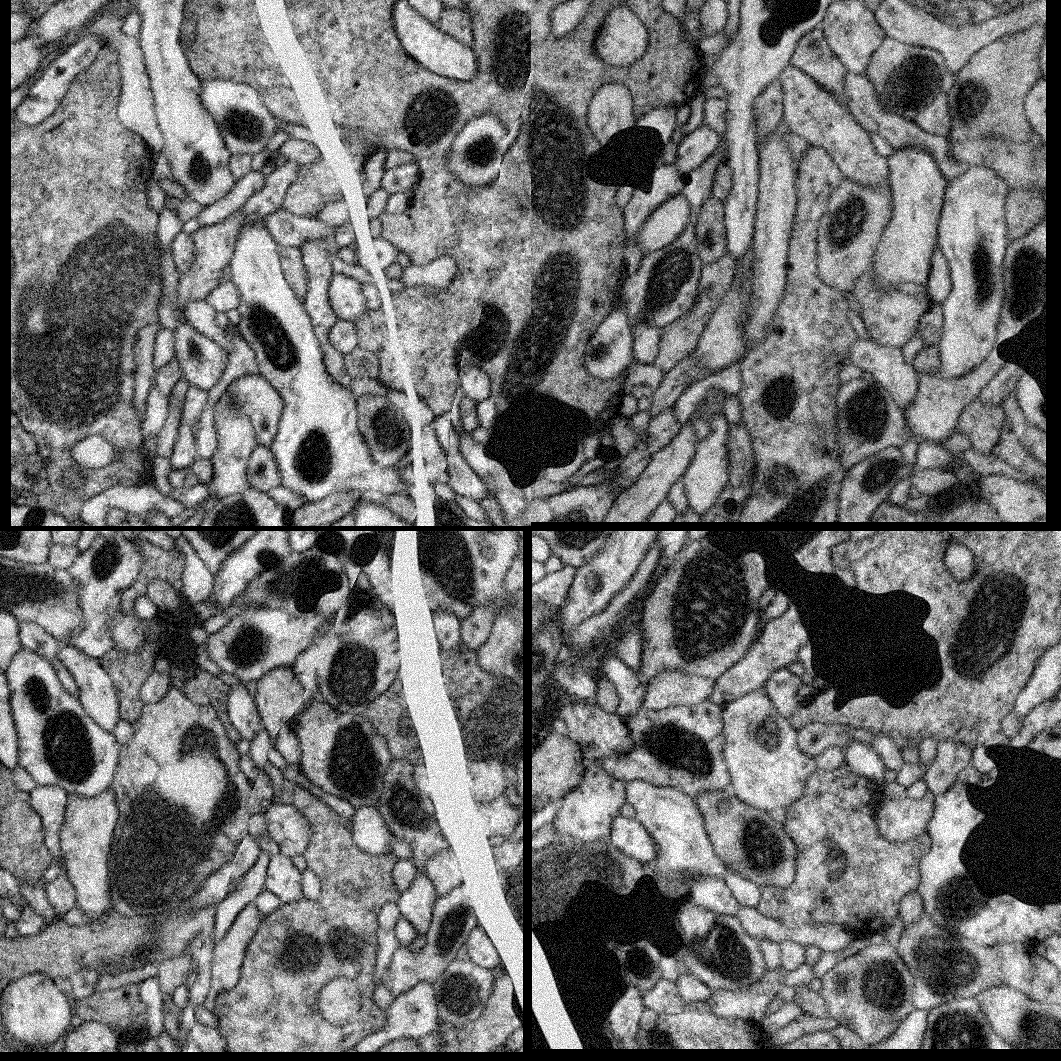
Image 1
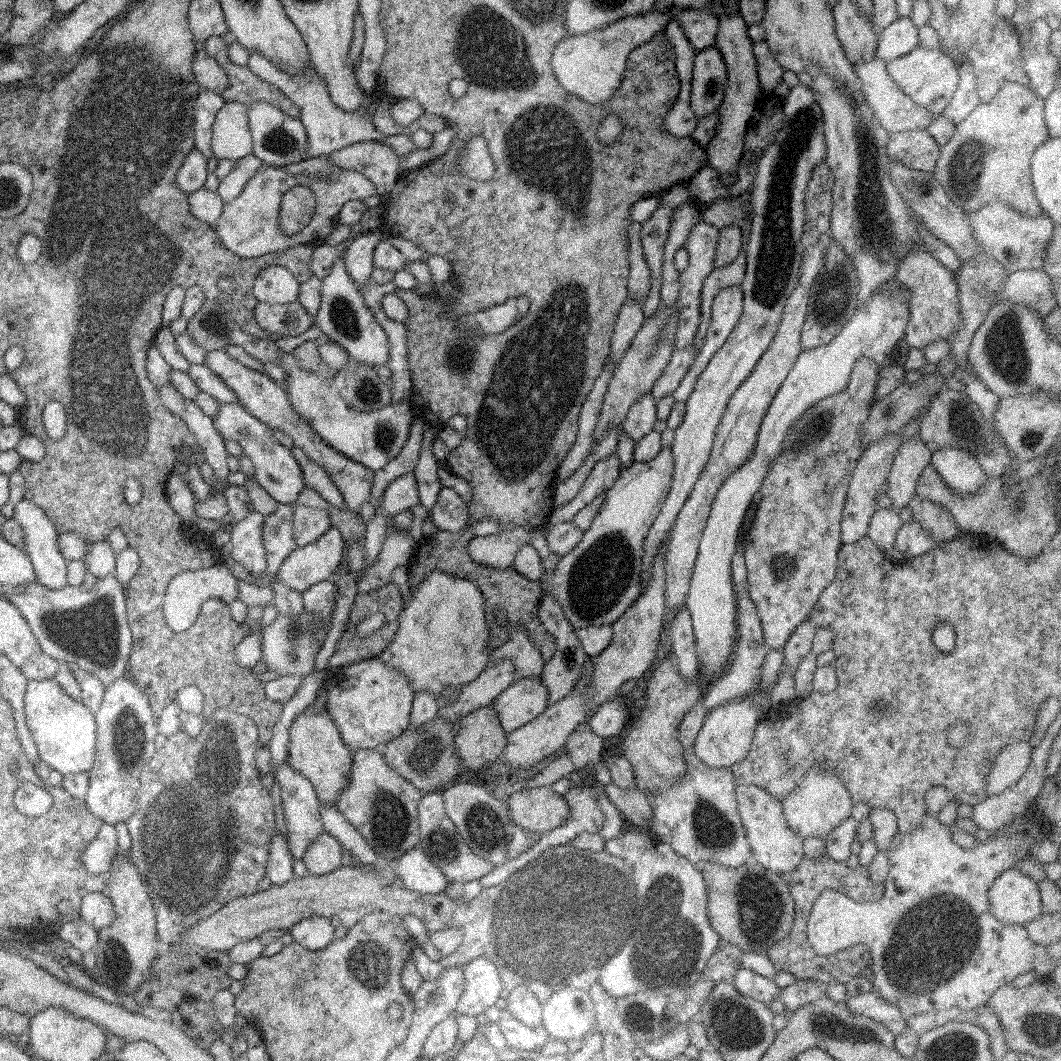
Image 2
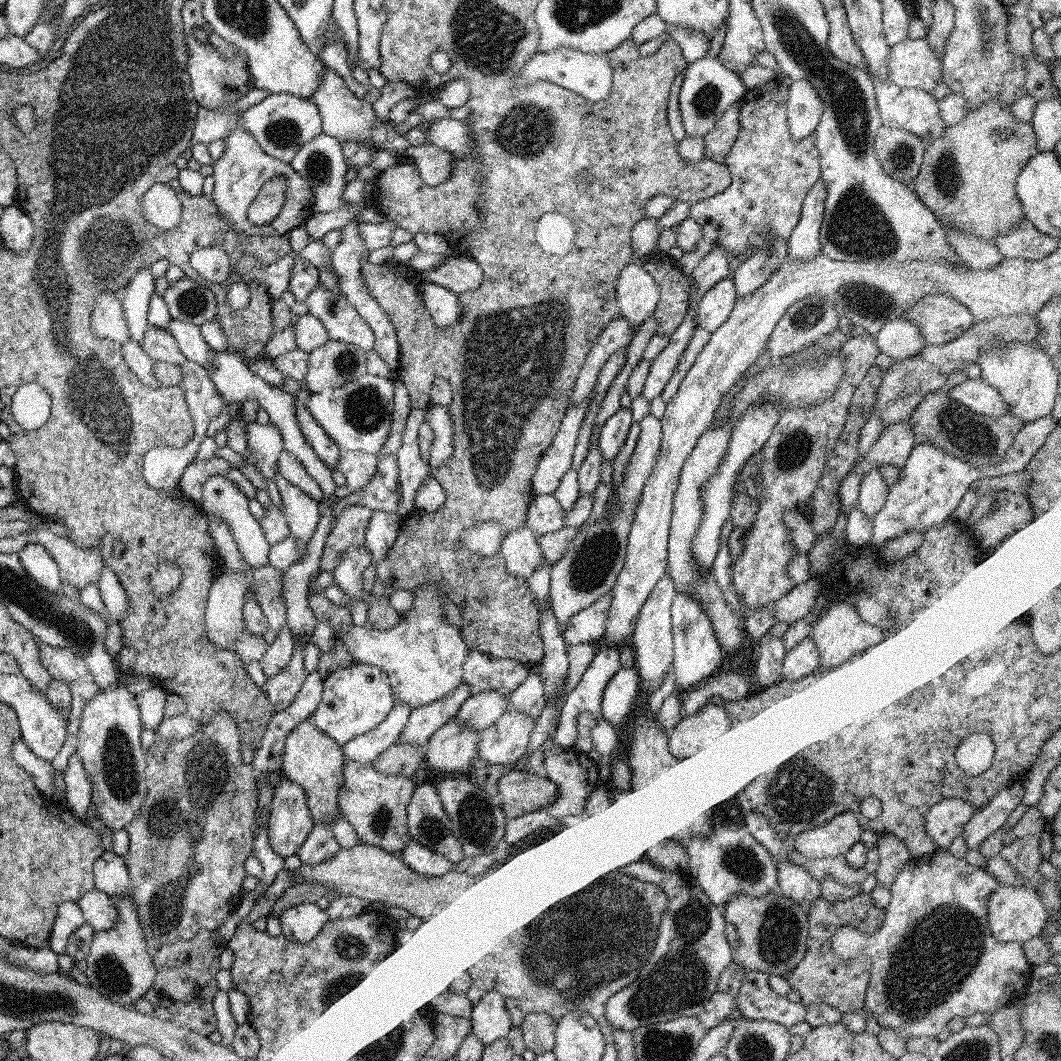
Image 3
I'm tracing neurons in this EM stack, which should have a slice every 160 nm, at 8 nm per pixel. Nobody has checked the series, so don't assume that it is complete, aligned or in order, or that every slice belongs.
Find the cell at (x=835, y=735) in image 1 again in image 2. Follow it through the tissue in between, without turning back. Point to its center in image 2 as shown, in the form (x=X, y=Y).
(x=822, y=802)

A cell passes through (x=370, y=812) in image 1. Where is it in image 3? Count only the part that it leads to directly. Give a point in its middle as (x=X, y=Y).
(x=417, y=857)

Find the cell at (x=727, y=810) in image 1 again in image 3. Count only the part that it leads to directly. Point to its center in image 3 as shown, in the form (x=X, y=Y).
(x=768, y=935)

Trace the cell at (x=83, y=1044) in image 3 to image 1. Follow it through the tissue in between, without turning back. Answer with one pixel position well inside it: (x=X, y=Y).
(x=34, y=1010)

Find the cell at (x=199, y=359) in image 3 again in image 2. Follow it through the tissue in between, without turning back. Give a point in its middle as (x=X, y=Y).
(x=258, y=394)

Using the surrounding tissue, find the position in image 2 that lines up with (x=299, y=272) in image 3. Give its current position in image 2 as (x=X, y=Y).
(x=317, y=297)

